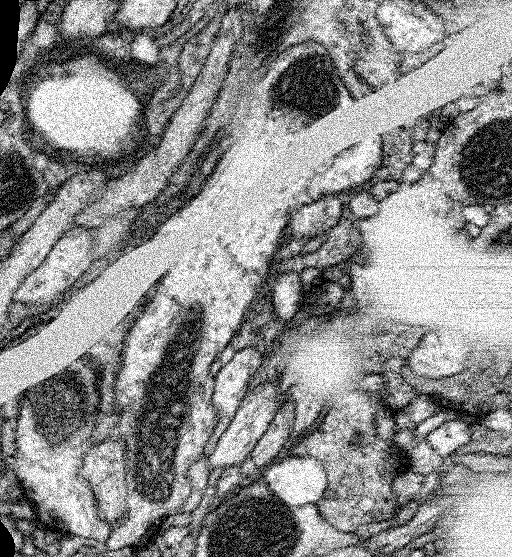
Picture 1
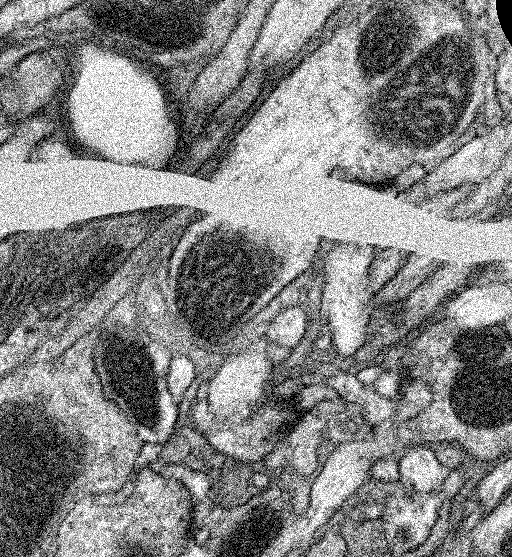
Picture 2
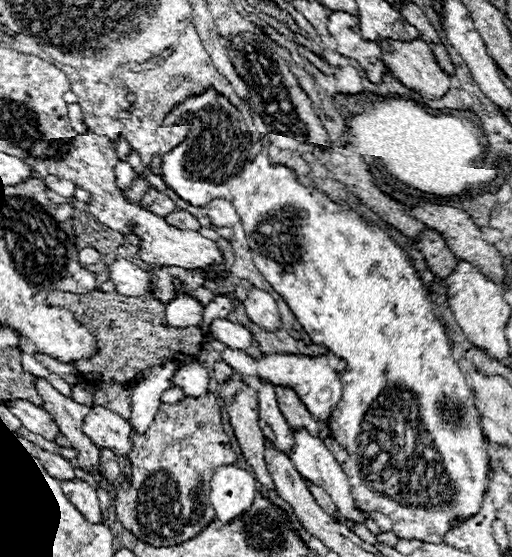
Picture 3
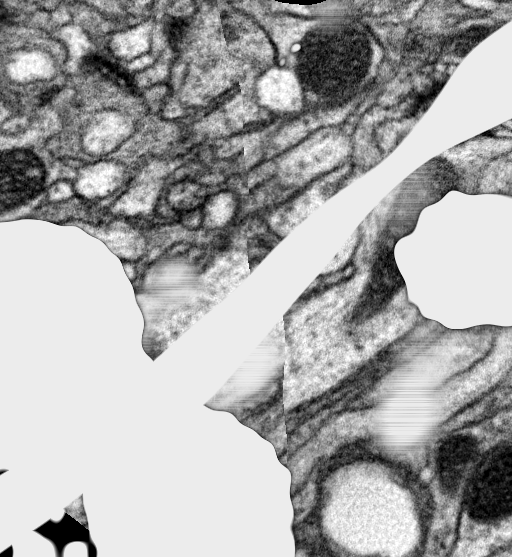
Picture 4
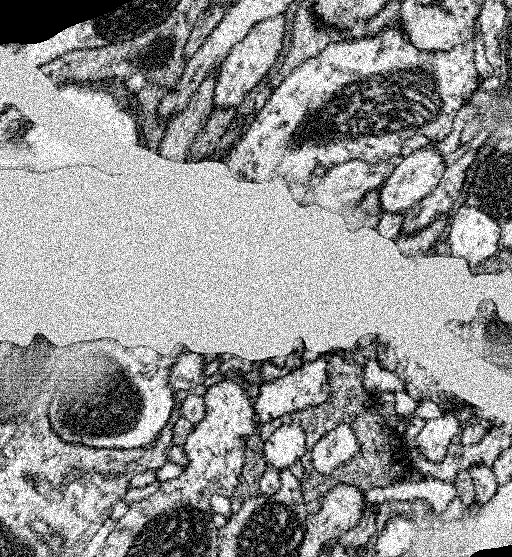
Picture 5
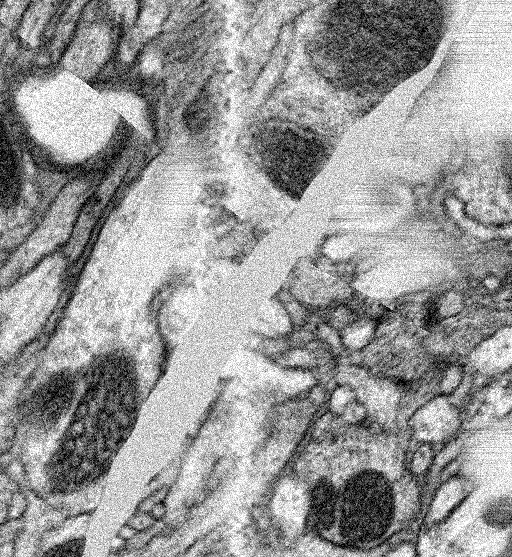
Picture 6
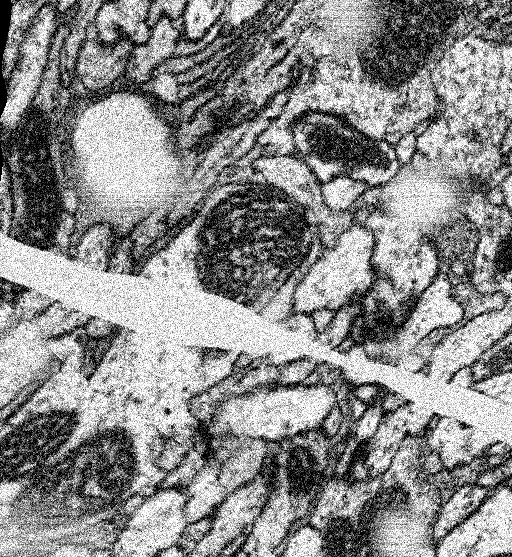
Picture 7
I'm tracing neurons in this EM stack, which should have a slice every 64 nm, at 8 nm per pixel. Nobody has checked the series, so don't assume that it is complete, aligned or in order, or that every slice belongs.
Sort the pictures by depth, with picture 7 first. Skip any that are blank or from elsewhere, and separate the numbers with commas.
7, 2, 6, 3, 5, 4, 1

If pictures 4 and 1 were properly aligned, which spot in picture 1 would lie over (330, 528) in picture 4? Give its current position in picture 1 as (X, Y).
(121, 93)

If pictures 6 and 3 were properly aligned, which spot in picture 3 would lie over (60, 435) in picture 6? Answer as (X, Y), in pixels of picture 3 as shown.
(451, 459)

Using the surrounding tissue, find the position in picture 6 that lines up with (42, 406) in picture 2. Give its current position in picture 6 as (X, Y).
(314, 75)

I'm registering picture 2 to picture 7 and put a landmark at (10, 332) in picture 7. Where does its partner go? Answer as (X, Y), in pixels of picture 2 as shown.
(275, 3)

